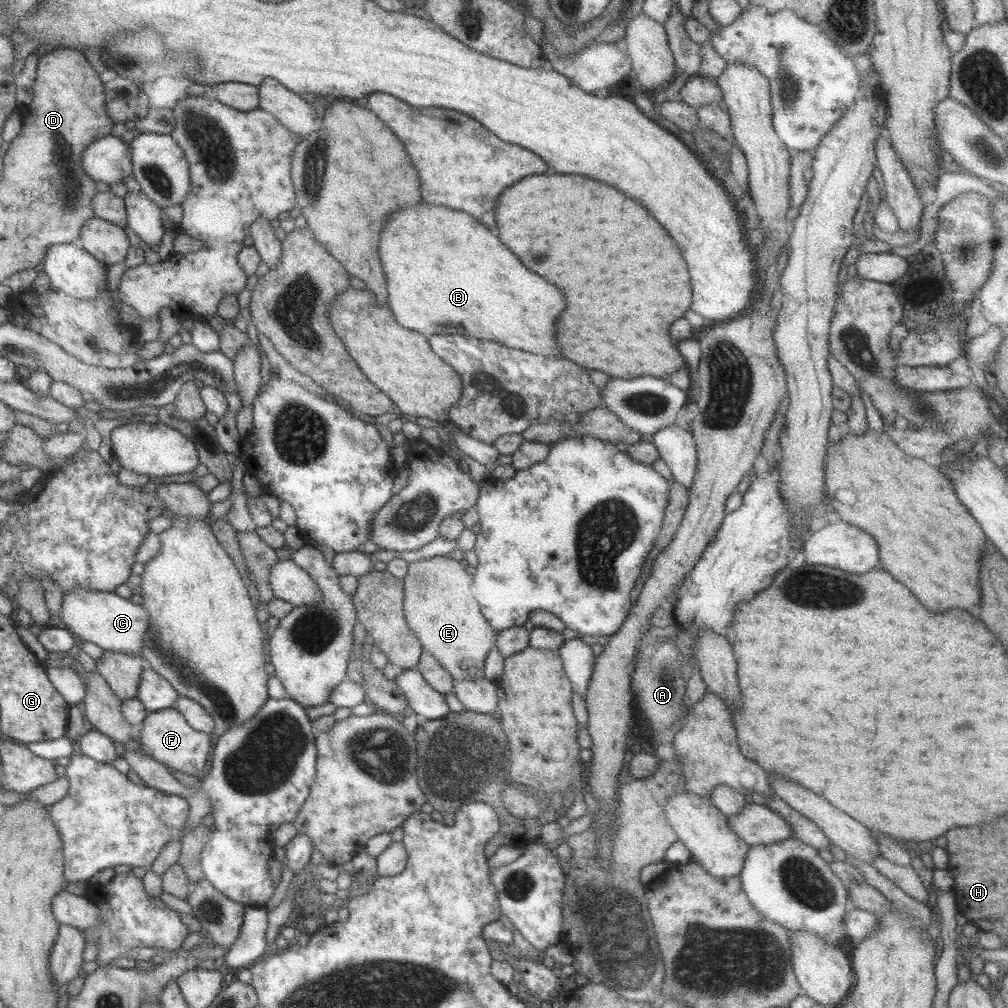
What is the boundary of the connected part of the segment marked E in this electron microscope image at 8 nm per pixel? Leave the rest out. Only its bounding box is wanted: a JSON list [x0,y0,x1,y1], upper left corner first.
[403,556,498,679]

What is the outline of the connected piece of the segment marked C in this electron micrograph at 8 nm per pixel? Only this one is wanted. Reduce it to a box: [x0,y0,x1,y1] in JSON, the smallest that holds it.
[58,587,150,655]

